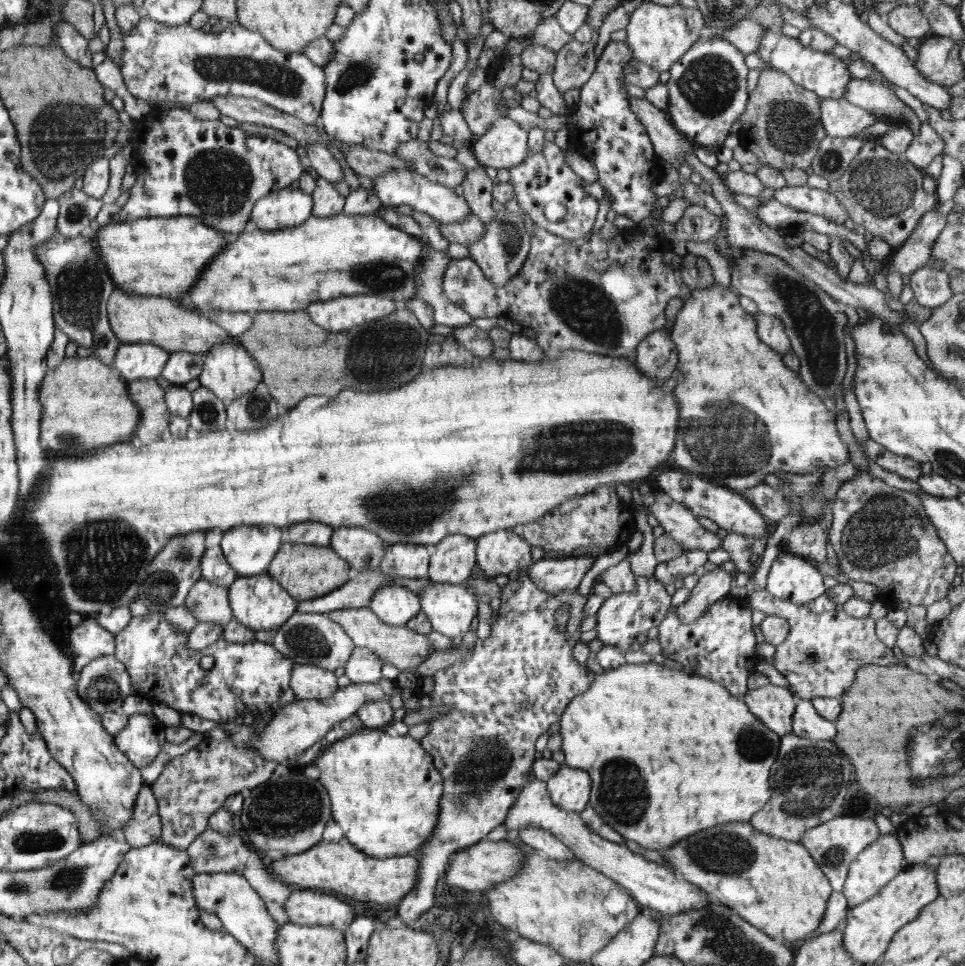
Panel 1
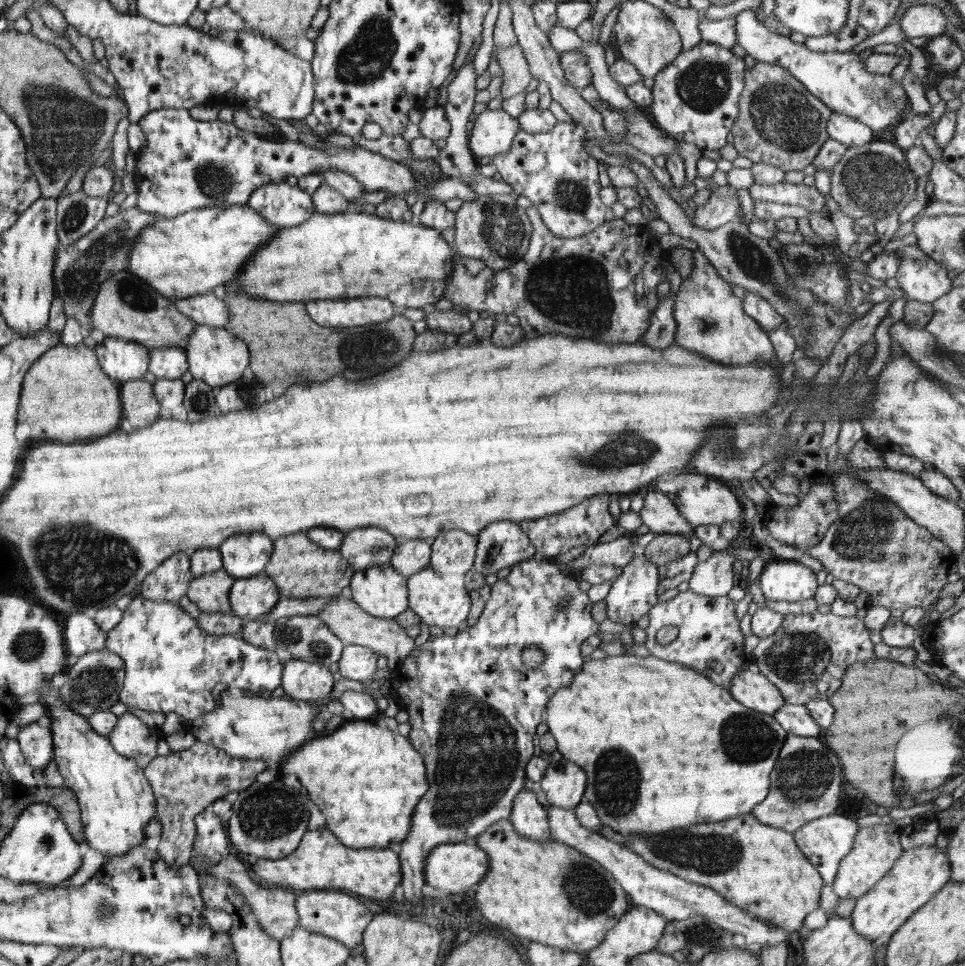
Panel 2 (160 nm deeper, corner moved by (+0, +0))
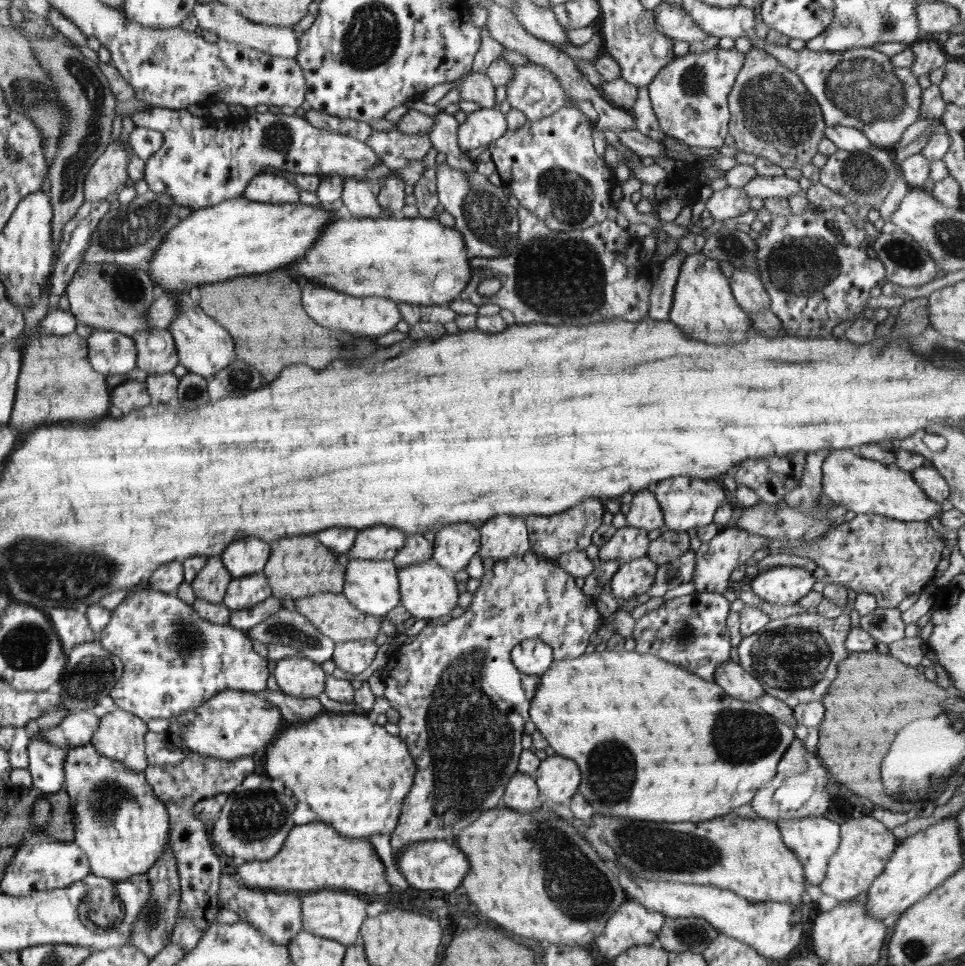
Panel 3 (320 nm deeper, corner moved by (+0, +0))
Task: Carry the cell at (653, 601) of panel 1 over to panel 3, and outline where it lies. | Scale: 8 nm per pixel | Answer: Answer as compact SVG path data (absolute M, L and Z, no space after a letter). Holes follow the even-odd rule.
M648 556L619 565L618 571L608 582L610 592L615 598L629 600L647 592L654 582L658 565Z

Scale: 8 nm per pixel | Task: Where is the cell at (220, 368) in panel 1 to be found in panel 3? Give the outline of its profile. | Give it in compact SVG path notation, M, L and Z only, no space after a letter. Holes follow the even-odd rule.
M172 292L170 297L174 297L178 303L178 316L176 316L178 320L174 320L168 330L176 341L180 363L189 372L210 380L218 372L222 372L232 360L237 359L237 348L234 344L233 334L218 324L218 321L208 316L198 302L192 300L189 292Z

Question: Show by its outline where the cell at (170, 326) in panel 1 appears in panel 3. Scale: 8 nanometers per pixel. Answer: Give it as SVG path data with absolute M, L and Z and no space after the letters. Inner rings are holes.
M81 263L68 283L66 294L70 303L70 312L77 318L77 322L91 327L94 331L120 332L120 334L134 338L134 334L142 330L152 330L148 327L146 314L154 302L154 289L152 280L146 271L110 263Z

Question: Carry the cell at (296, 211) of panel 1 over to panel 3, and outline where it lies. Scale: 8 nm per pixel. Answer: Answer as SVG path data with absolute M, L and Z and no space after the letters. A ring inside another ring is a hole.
M260 173L248 184L244 197L259 203L295 203L299 200L298 189L286 177Z

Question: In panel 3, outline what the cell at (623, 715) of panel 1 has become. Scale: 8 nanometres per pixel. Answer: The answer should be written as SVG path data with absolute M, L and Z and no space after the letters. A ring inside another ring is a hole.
M589 649L575 659L553 659L551 666L538 677L537 689L529 708L530 721L534 722L534 726L546 737L556 755L572 759L578 765L583 777L577 792L584 796L598 815L652 820L652 822L698 822L698 820L724 816L730 810L742 804L748 804L758 794L758 790L770 784L776 775L782 755L795 740L792 728L766 712L758 706L757 702L738 700L728 696L715 681L704 680L676 664L670 664L659 656L648 653L642 654L624 649L619 652L610 651L610 649L598 652Z

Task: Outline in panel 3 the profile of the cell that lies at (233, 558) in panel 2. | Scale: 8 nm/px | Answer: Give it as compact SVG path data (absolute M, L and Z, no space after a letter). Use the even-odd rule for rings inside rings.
M258 538L238 540L238 544L230 544L220 554L222 562L233 577L246 577L265 570L269 562L270 546Z

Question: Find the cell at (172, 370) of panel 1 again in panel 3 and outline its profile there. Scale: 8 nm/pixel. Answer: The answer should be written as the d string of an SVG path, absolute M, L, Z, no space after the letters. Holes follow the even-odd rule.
M166 329L142 330L134 334L138 348L137 367L148 375L173 372L180 363L173 334Z

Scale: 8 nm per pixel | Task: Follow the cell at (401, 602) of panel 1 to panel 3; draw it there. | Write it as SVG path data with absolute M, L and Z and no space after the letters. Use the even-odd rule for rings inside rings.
M350 558L346 566L343 593L358 610L372 616L386 616L393 608L401 604L398 569L393 559L362 560Z

